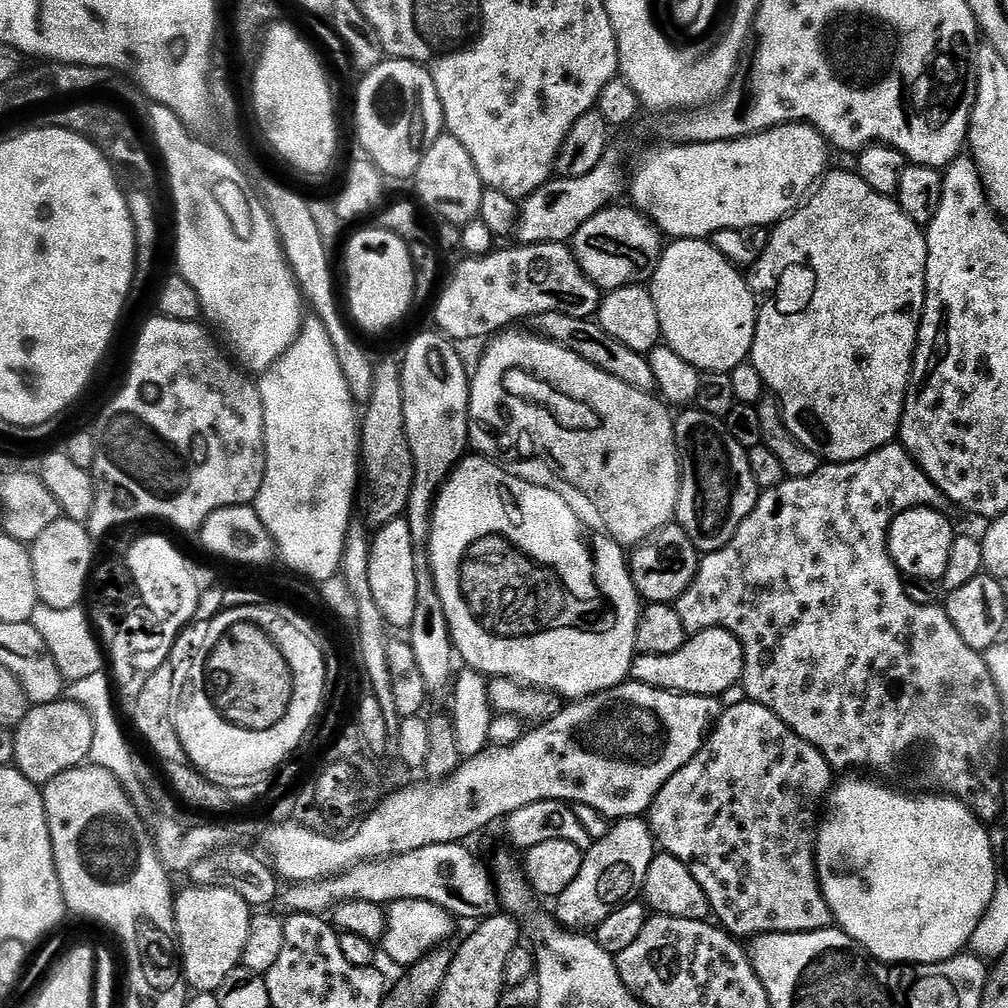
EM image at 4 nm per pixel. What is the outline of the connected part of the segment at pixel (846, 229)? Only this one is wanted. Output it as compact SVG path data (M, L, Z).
M829 171L817 183L814 191L797 207L788 213L779 224L771 229L768 245L758 262L751 269L750 283L752 293L762 303L756 314L756 333L752 343L750 363L762 374L765 385L777 396L782 409L784 426L794 439L810 451L819 455L821 461L845 464L874 450L891 444L900 431L900 419L904 413L904 399L908 396L908 386L912 379L912 365L916 358L916 340L920 336L920 319L924 313L926 294L926 258L928 257L928 238L925 229L915 224L901 210L899 204L890 196L870 190L866 182L855 171Z

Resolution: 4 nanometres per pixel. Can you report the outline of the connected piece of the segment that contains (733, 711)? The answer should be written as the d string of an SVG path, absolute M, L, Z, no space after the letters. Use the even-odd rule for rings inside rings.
M743 702L733 708L725 707L720 715L714 731L705 739L698 754L678 774L674 774L662 786L662 790L654 798L652 807L646 816L646 823L652 830L653 837L661 849L667 855L678 858L678 862L685 864L694 876L694 882L702 886L702 890L708 899L711 915L718 921L719 927L732 933L737 938L757 938L769 936L772 932L817 932L823 928L833 927L832 911L824 902L824 895L820 890L820 884L816 875L816 849L814 847L814 833L818 828L818 813L822 808L822 801L829 795L833 787L834 770L826 762L826 758L815 748L810 746L798 734L786 726L772 711L761 704Z

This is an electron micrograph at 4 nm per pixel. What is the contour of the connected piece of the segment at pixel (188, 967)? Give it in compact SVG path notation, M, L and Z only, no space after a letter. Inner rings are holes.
M188 886L184 893L175 897L176 902L176 934L178 937L178 956L182 961L182 976L189 989L196 992L217 992L226 982L233 970L241 967L246 937L250 935L250 922L254 915L253 909L234 890L221 888L197 888Z

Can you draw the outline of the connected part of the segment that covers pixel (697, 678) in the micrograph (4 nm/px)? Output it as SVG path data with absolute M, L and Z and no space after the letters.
M702 628L695 634L689 635L687 642L674 654L666 656L637 655L632 664L631 679L637 684L645 684L651 688L661 688L667 692L679 692L686 696L714 696L723 697L723 692L728 692L732 687L741 683L744 674L744 651L734 638L724 628Z

